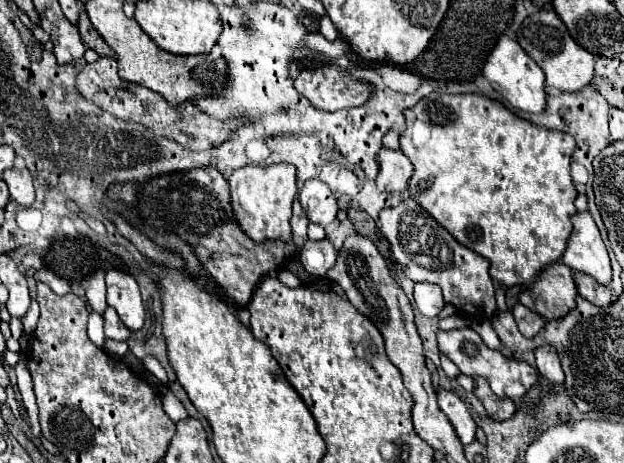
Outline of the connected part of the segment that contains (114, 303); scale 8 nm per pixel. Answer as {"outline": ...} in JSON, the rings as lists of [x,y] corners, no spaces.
{"outline":[[[122,270],[106,272],[106,300],[132,332],[144,326],[146,310],[132,274]]]}

